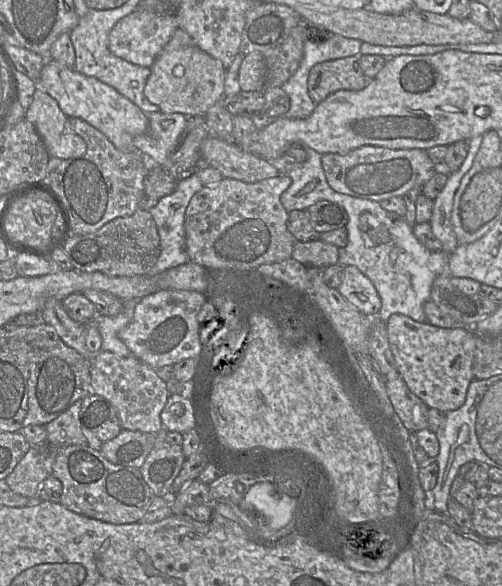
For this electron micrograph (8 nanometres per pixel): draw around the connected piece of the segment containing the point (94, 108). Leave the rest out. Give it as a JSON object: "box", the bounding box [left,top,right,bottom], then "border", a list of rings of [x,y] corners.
{"box":[37,59,149,152],"border":[[[46,59],[37,82],[45,92],[55,99],[62,112],[69,117],[84,120],[101,133],[121,152],[136,152],[133,139],[145,133],[149,121],[134,103],[121,95],[113,87],[75,69],[69,69],[53,59]]]}

